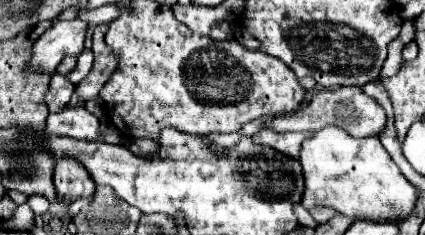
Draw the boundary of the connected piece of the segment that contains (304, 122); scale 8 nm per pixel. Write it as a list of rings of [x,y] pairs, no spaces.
[[[346,86],[346,88],[336,88],[336,90],[316,90],[312,94],[312,100],[306,110],[294,114],[294,116],[276,118],[270,124],[270,130],[276,130],[276,132],[294,132],[294,130],[316,132],[324,126],[338,126],[354,138],[378,136],[386,126],[386,112],[372,96],[366,96],[360,86]]]

